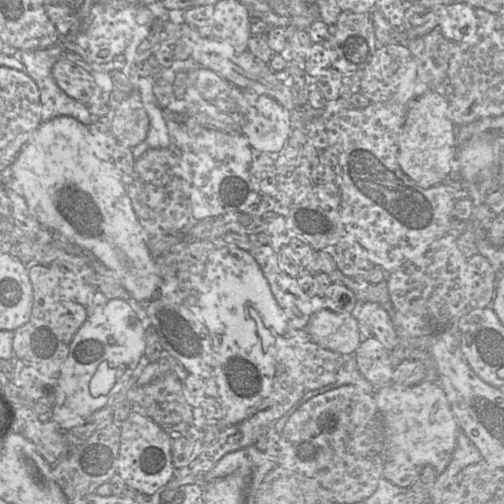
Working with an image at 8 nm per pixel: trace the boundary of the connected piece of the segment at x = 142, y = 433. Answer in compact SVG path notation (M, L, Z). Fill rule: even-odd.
M130 413L121 424L117 473L128 487L146 495L155 494L169 483L174 475L170 439L156 422L139 413Z

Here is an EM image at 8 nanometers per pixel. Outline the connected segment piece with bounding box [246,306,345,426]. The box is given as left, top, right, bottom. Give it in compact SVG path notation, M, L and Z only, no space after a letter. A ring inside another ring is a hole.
M248 306L250 316L257 324L257 333L264 346L263 351L270 355L270 363L275 368L274 383L267 398L255 409L246 420L253 425L270 425L284 416L307 391L334 384L345 363L345 356L324 348L312 340L306 329L289 330L284 336L274 335L267 329L259 313Z

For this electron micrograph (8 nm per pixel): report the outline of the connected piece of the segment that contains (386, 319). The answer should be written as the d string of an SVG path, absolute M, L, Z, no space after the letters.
M371 302L358 303L356 318L363 339L376 339L389 350L395 347L396 330L388 312L380 305Z

